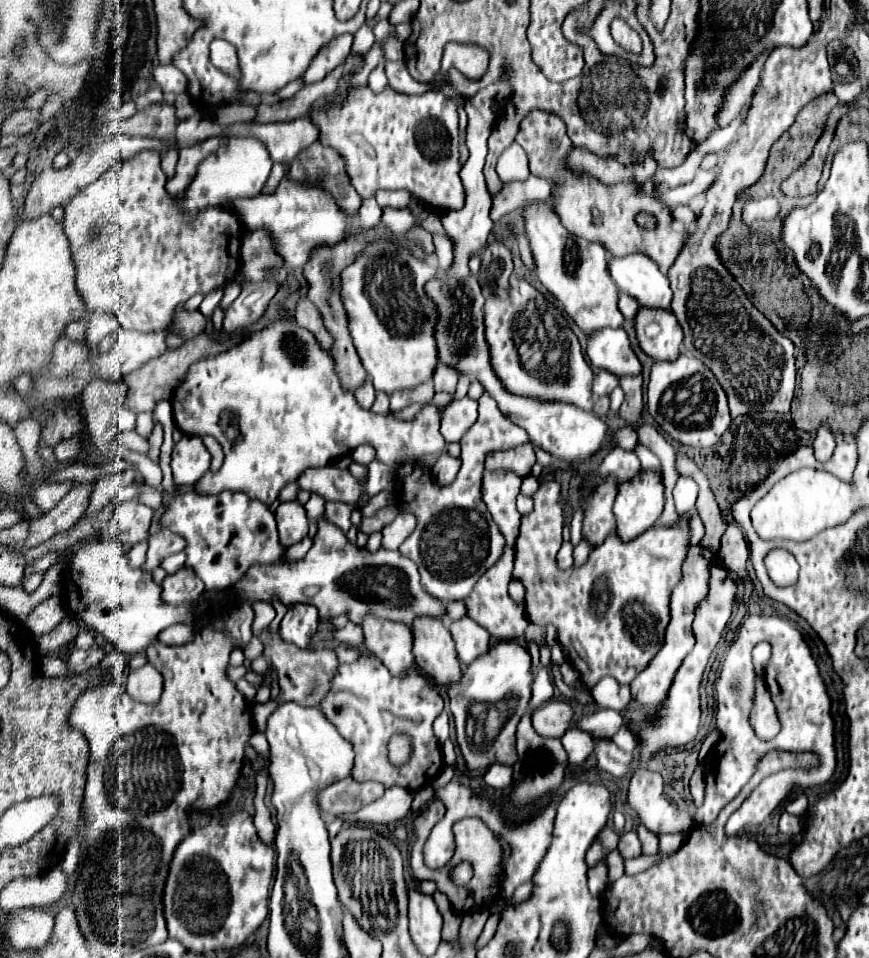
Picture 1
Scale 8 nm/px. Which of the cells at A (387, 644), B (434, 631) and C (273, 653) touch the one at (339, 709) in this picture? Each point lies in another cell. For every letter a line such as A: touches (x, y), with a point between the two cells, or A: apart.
A: touches (388, 668)
B: touches (429, 678)
C: touches (330, 686)

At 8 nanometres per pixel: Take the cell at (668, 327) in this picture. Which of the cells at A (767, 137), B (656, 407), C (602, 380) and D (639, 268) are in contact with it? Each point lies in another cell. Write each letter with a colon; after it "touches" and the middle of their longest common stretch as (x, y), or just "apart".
A: touches (680, 325)
B: touches (669, 361)
C: apart
D: touches (655, 307)

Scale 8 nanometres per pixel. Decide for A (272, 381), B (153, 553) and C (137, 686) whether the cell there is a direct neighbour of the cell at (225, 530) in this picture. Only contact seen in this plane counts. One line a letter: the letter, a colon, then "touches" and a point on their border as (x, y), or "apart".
A: touches (231, 490)
B: touches (178, 535)
C: apart

